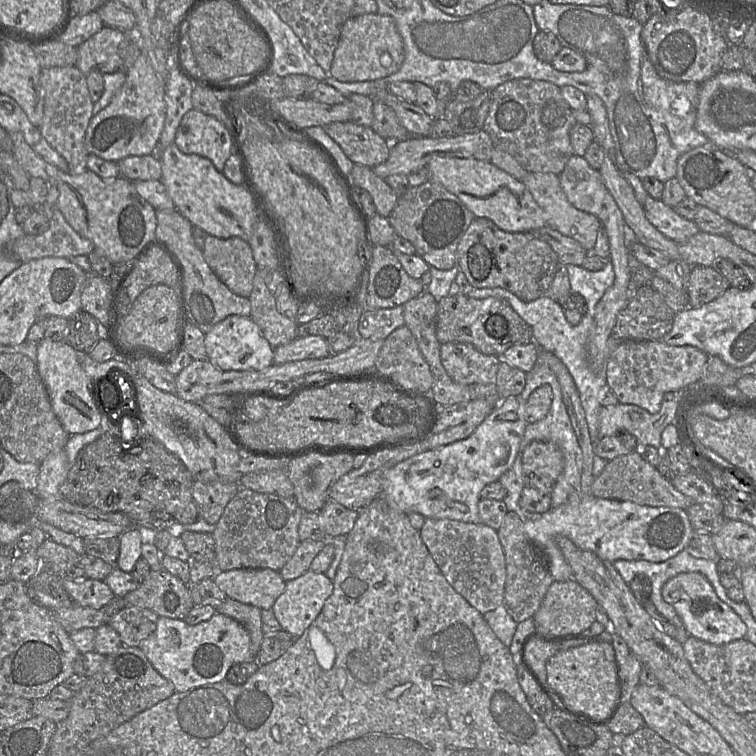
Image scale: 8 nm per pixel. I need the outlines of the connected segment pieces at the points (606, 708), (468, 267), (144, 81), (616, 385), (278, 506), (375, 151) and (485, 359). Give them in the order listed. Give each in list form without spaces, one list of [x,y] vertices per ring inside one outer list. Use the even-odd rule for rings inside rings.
[[[588,643],[560,651],[551,656],[546,664],[546,686],[557,693],[569,709],[590,720],[606,717],[614,706],[618,689],[615,666],[610,659],[610,647],[605,643]]]
[[[474,218],[460,239],[456,265],[476,288],[502,288],[524,302],[548,294],[558,268],[558,257],[550,245],[531,233],[510,233],[486,218]]]
[[[140,46],[140,55],[126,72],[126,79],[111,102],[93,115],[84,137],[89,154],[104,160],[118,162],[128,156],[152,153],[161,136],[165,117],[165,89]]]
[[[661,340],[622,341],[608,358],[607,384],[619,403],[637,405],[656,414],[666,393],[699,383],[708,356],[694,346],[670,346]]]
[[[240,488],[215,525],[217,571],[240,568],[269,568],[280,571],[300,544],[298,527],[303,510],[293,498],[264,494]]]
[[[344,121],[329,123],[323,129],[354,164],[373,168],[389,156],[391,142],[379,136],[371,127]]]
[[[468,343],[440,345],[441,363],[449,377],[459,384],[495,383],[501,357],[481,353]]]

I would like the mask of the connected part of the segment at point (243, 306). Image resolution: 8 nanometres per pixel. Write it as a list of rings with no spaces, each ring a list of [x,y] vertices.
[[[156,210],[157,226],[154,241],[169,250],[178,260],[181,282],[180,292],[184,304],[186,321],[204,334],[214,325],[230,315],[250,317],[249,298],[238,296],[224,285],[206,263],[203,253],[192,237],[193,225],[178,211]]]

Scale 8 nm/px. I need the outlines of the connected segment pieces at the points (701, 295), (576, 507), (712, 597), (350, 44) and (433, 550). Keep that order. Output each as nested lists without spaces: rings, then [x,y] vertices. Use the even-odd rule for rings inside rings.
[[[692,266],[687,287],[689,307],[699,308],[730,287],[728,280],[712,266]]]
[[[581,496],[579,502],[566,502],[541,515],[524,517],[525,534],[544,558],[554,581],[558,582],[573,580],[571,567],[557,545],[558,536],[567,537],[578,548],[612,563],[616,560],[660,563],[683,551],[695,532],[684,509],[651,507],[593,496]]]
[[[699,572],[680,573],[662,587],[662,597],[672,605],[690,636],[715,645],[744,639],[747,626],[727,604],[716,595],[713,586]]]
[[[377,13],[349,18],[342,26],[329,75],[340,82],[373,81],[399,70],[404,61],[404,44],[391,16]]]
[[[426,518],[420,536],[442,575],[482,615],[503,603],[506,563],[497,531],[484,524]]]

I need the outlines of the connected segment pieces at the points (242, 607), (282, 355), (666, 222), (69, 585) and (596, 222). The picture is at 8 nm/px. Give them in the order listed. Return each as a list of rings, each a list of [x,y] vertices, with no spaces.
[[[227,597],[223,604],[217,608],[217,612],[236,620],[247,629],[251,639],[252,654],[254,658],[257,658],[263,641],[262,610]]]
[[[321,336],[296,337],[289,344],[273,349],[273,364],[306,359],[323,359],[329,356],[327,339]]]
[[[649,194],[643,209],[650,223],[676,243],[684,243],[700,231],[694,221],[681,217],[661,199],[656,200]]]
[[[64,578],[63,586],[74,603],[85,607],[99,609],[109,604],[115,597],[112,590],[103,580],[86,578],[73,581]]]
[[[528,172],[521,181],[533,196],[536,203],[543,210],[547,226],[557,230],[564,236],[576,240],[586,252],[592,253],[596,244],[601,221],[593,214],[578,210],[567,200],[559,180],[559,175],[553,173]]]

